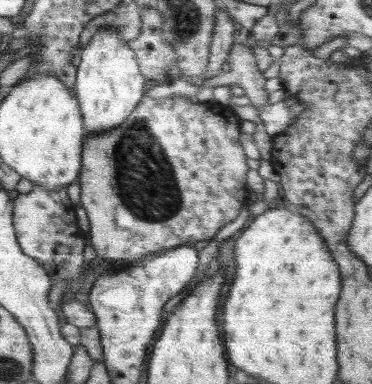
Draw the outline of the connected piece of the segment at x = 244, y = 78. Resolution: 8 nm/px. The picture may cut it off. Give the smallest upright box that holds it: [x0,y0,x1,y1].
[204,44,269,110]

